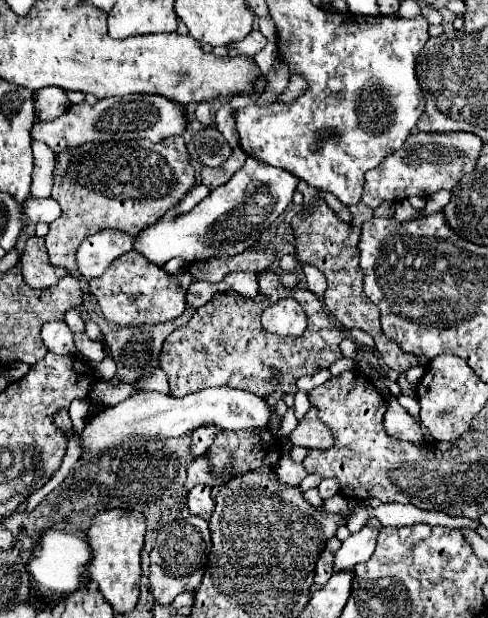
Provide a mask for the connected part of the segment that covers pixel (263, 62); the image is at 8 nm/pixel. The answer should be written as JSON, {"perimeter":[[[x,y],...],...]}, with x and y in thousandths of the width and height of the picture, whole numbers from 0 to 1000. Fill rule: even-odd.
{"perimeter":[[[551,66],[551,70],[543,73],[543,79],[531,83],[531,86],[518,92],[518,99],[527,99],[527,105],[531,105],[531,112],[535,112],[539,118],[551,118],[551,112],[559,108],[559,102],[564,102],[568,92],[572,92],[572,86],[568,86],[568,70]]]}

